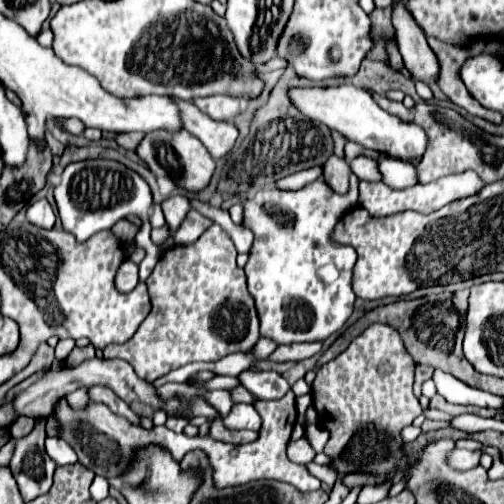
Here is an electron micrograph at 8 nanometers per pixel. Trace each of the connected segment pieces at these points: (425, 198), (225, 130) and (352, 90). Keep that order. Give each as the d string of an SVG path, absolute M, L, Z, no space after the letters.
M466 170L460 174L452 174L452 176L444 176L436 182L430 184L416 184L414 188L406 188L406 190L392 190L390 186L382 184L382 182L360 182L360 204L372 214L372 216L388 216L392 212L404 212L404 210L414 210L420 214L430 214L440 210L442 206L446 206L448 202L460 200L460 198L468 198L480 192L480 188L484 188L486 184L476 176L476 172Z
M176 96L172 100L176 100L180 106L180 118L184 120L184 128L208 148L212 158L222 158L232 150L238 138L238 130L232 122L212 120L210 116L204 116L192 102L180 100Z
M352 84L328 86L328 88L288 88L290 104L302 112L312 122L326 124L330 130L340 132L346 140L358 142L368 150L386 152L390 156L398 156L402 160L420 158L426 150L426 132L416 124L400 122L396 116L382 110L372 96L364 88L356 88Z

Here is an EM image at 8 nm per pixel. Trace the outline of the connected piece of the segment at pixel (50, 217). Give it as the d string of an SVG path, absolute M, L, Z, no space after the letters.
M46 198L30 204L28 210L26 210L26 218L28 218L32 224L40 226L40 228L52 228L52 226L54 226L54 220L56 220L54 210L52 210L52 206L48 204Z

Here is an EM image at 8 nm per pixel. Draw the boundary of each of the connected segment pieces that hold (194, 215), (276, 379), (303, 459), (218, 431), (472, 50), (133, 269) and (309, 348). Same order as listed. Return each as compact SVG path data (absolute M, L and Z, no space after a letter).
M190 210L182 222L182 226L175 232L173 239L176 245L188 245L195 242L206 228L212 226L212 220L202 216L196 210Z
M244 370L244 372L240 372L238 380L252 396L262 398L262 400L282 398L290 390L288 382L278 372L272 372L272 370L264 370L264 372L262 370L260 372Z
M304 434L300 440L288 444L288 458L290 458L292 462L296 462L296 464L310 464L310 462L314 460L314 456L316 456L316 452L314 452L314 448L310 446L306 434Z
M214 418L214 420L210 420L210 436L214 440L222 440L222 442L230 442L230 444L244 444L244 442L256 440L258 434L256 432L248 432L248 430L240 430L240 432L228 430L228 428L224 428L220 418Z
M430 38L430 48L434 50L436 58L438 58L438 64L440 64L440 80L438 86L440 90L460 108L468 110L468 114L474 114L474 116L480 116L484 120L490 120L494 124L500 124L502 122L502 114L500 112L492 112L480 104L476 104L476 100L472 100L472 94L466 90L462 78L460 78L460 68L464 64L464 60L472 58L472 56L478 56L480 54L480 46L488 44L490 40L486 42L476 42L472 46L450 46L450 44L444 44L436 38Z
M124 260L124 264L120 264L120 268L116 272L114 284L120 292L134 290L134 286L138 284L138 266L132 260Z
M312 342L312 344L290 344L290 346L278 346L276 352L270 356L270 360L274 360L274 362L304 360L304 358L310 358L310 356L314 356L318 352L322 352L322 344L320 342Z

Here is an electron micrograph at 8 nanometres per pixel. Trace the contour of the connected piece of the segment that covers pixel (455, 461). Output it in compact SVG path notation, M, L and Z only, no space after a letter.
M454 448L454 452L448 454L448 466L454 468L454 470L468 470L468 468L472 468L472 466L478 464L480 454L482 454L482 450L470 452L470 450Z

